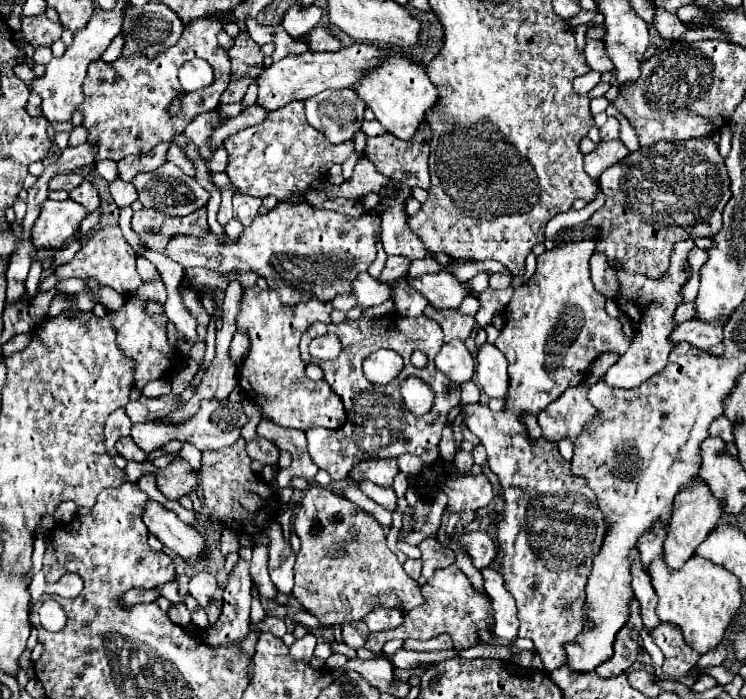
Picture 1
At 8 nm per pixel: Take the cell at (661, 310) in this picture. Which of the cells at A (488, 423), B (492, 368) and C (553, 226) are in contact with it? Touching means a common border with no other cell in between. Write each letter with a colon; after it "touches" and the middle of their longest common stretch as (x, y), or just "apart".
A: touches (630, 346)
B: apart
C: apart

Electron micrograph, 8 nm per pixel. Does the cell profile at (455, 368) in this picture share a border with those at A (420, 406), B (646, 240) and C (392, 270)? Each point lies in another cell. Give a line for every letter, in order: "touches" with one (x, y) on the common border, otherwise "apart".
A: apart
B: apart
C: apart

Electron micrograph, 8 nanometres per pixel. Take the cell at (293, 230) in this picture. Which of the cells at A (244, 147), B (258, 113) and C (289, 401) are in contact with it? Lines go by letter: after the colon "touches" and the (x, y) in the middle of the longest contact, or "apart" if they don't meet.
A: touches (292, 201)
B: apart
C: touches (299, 302)

